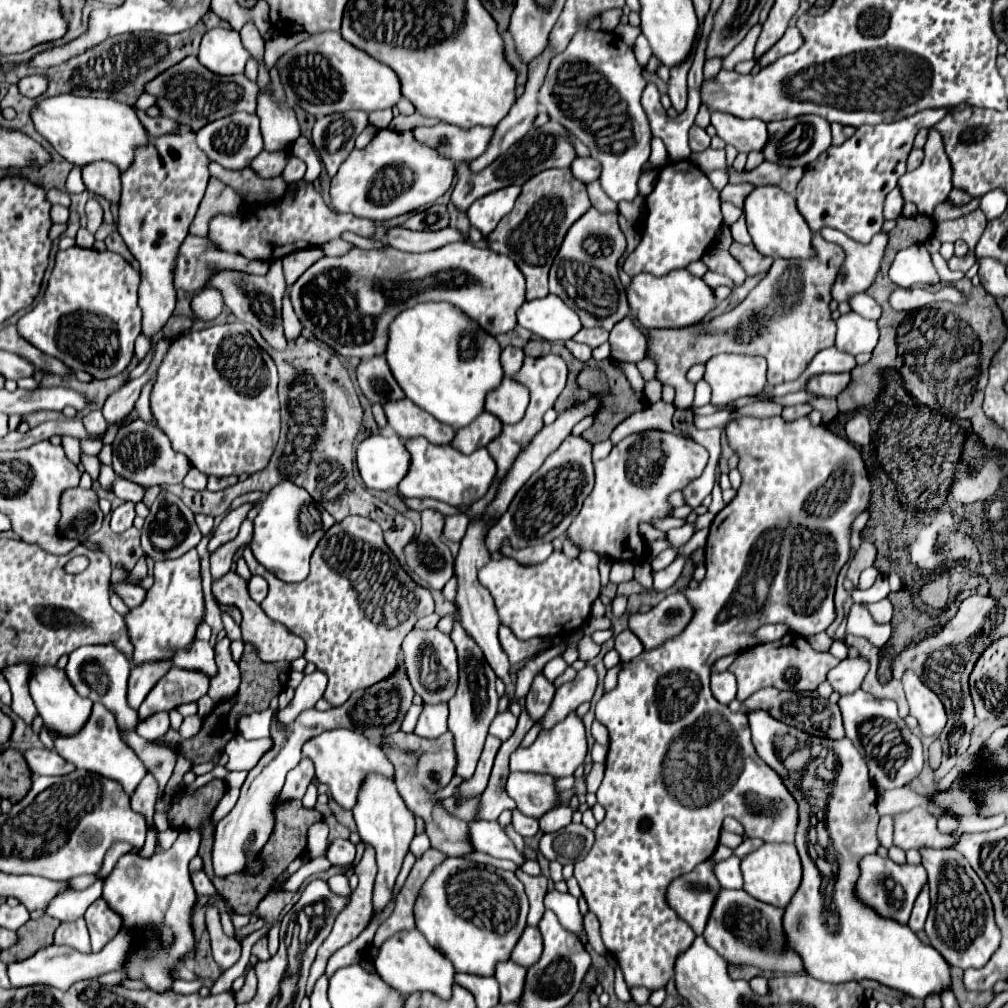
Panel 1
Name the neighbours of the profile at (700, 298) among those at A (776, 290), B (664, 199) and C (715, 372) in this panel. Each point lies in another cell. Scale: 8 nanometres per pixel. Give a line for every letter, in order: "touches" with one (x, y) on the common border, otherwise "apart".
A: touches (675, 328)
B: touches (660, 275)
C: apart

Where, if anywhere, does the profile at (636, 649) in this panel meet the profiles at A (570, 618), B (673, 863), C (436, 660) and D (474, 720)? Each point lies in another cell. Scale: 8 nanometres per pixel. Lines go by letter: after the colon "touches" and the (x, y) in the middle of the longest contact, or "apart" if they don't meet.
A: apart
B: touches (635, 658)
C: apart
D: apart

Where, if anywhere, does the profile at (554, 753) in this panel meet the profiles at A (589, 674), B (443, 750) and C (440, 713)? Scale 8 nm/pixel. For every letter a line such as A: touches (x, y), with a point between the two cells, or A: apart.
A: touches (559, 720)
B: apart
C: apart

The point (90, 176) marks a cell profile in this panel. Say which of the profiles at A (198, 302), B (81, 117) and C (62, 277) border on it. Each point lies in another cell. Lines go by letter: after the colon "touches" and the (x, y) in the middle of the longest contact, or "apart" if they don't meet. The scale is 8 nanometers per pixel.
A: apart
B: touches (105, 161)
C: apart

